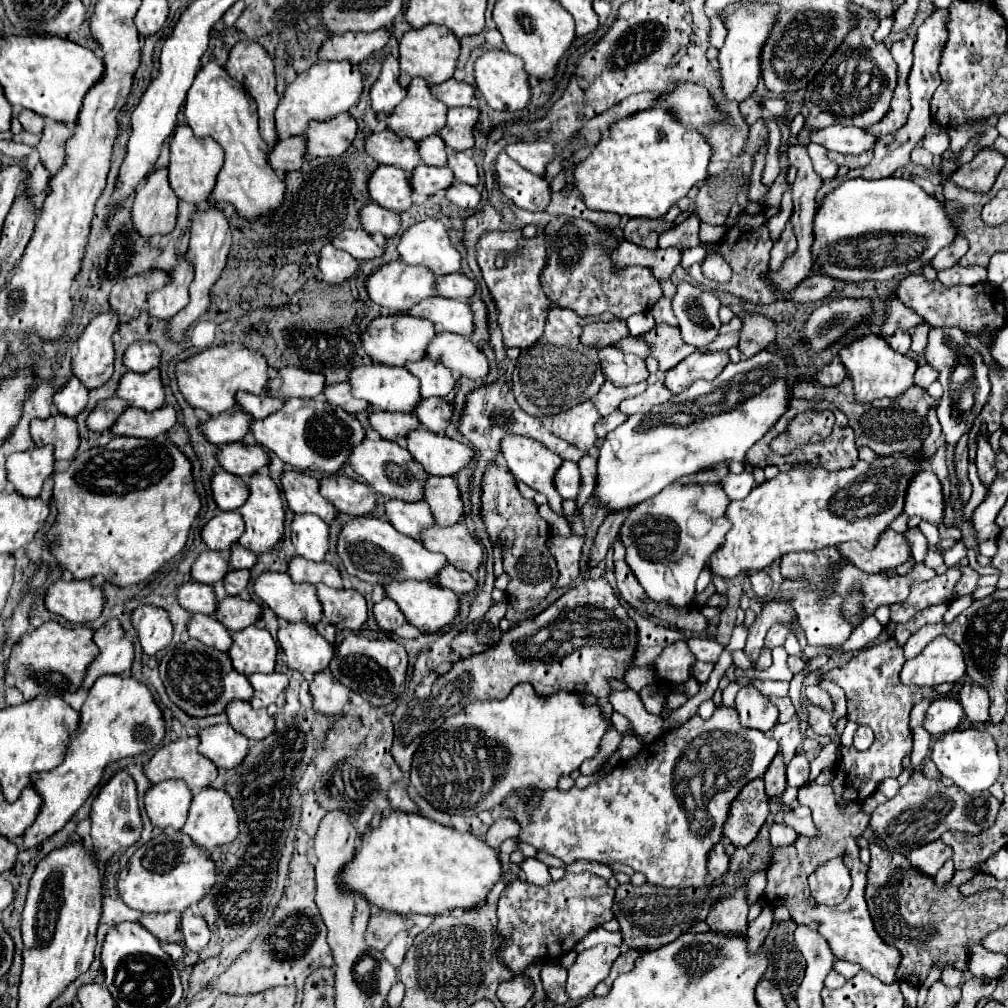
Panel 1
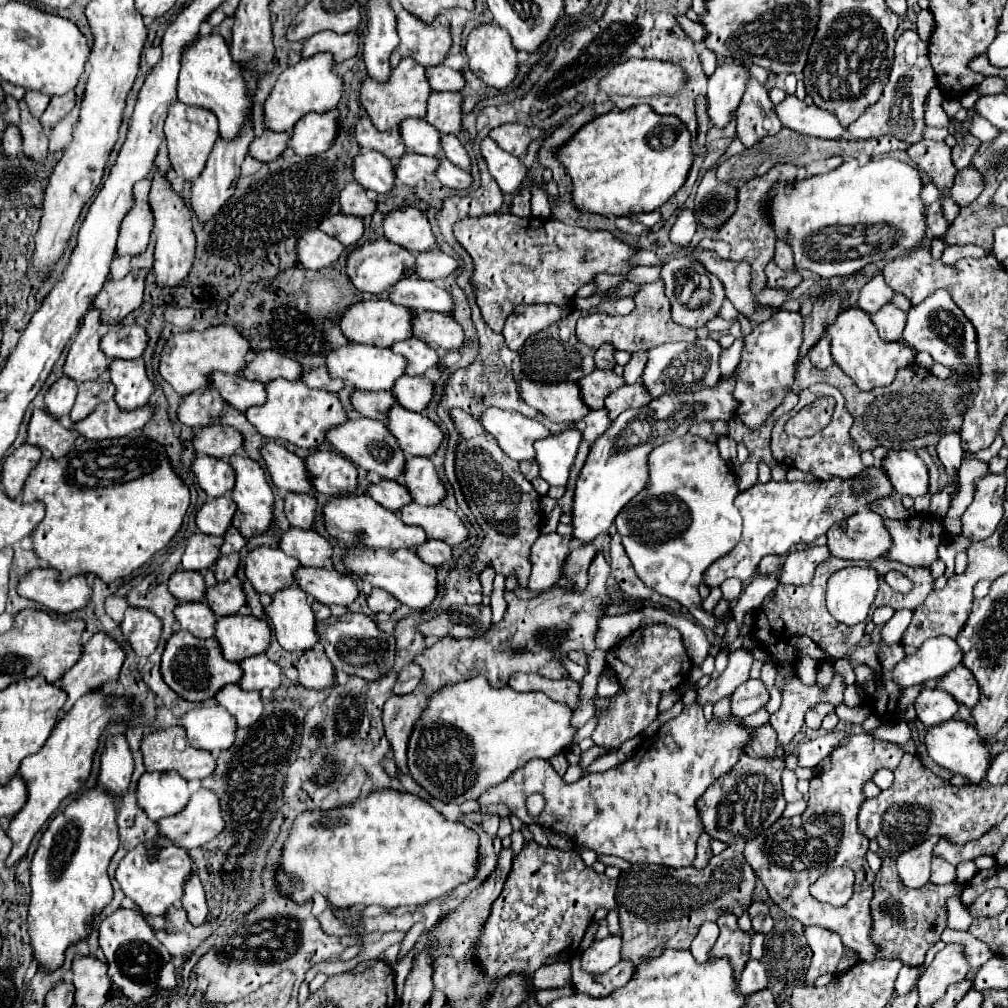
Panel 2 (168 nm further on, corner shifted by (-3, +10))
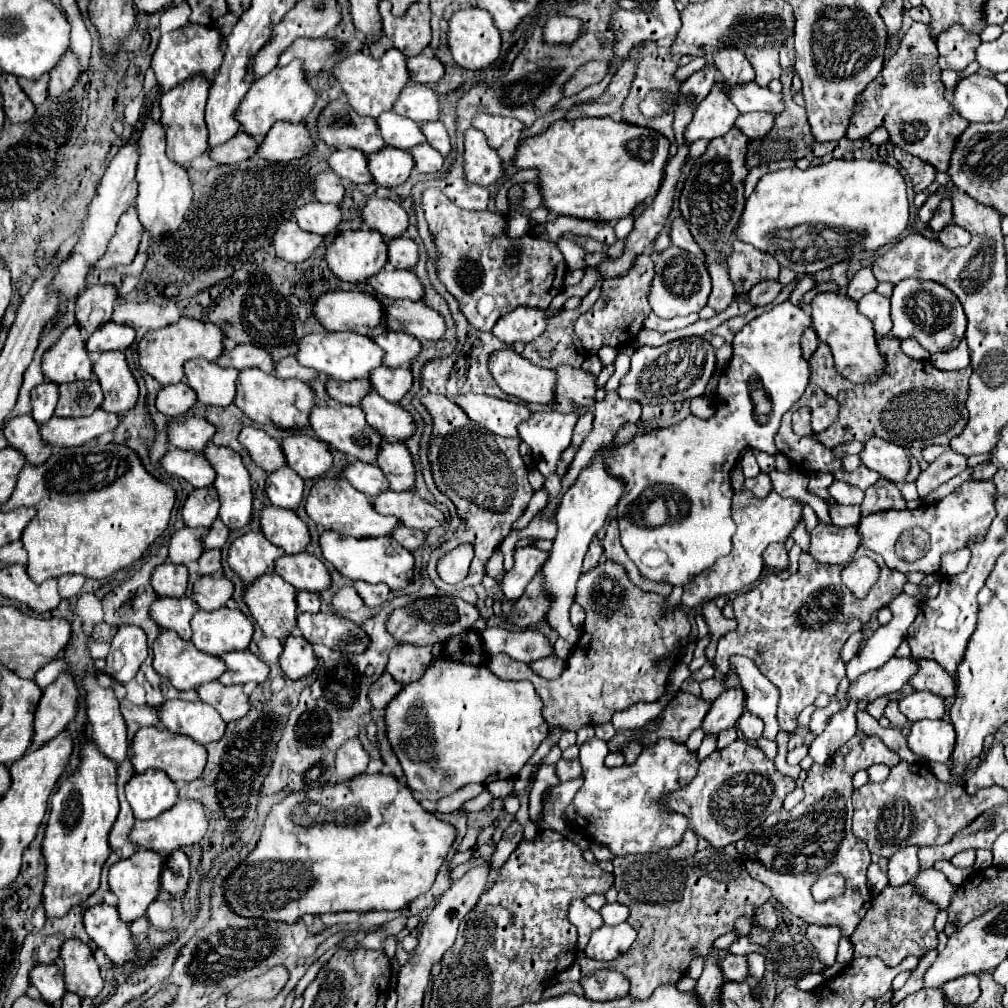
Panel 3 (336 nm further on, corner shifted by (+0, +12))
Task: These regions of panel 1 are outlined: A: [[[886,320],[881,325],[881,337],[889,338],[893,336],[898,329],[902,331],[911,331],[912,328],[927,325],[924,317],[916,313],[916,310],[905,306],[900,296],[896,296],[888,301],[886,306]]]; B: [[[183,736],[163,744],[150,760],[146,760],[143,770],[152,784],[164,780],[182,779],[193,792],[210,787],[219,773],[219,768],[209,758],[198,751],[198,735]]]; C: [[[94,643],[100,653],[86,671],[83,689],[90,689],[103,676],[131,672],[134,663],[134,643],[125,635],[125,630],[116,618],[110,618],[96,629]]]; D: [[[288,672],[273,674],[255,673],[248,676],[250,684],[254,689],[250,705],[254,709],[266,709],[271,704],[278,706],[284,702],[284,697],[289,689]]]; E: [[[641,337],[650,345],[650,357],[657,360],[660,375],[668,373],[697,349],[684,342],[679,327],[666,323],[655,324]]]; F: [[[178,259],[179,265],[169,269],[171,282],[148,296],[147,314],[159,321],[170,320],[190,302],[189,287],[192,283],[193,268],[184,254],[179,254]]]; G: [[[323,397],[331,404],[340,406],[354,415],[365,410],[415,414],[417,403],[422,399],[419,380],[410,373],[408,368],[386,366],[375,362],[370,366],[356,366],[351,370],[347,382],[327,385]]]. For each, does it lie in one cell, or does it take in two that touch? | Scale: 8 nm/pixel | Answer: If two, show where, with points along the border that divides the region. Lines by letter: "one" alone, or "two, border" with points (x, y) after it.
A: one
B: one
C: one
D: one
E: one
F: one
G: two, border (348, 381), (352, 393), (356, 397), (364, 399), (370, 409)

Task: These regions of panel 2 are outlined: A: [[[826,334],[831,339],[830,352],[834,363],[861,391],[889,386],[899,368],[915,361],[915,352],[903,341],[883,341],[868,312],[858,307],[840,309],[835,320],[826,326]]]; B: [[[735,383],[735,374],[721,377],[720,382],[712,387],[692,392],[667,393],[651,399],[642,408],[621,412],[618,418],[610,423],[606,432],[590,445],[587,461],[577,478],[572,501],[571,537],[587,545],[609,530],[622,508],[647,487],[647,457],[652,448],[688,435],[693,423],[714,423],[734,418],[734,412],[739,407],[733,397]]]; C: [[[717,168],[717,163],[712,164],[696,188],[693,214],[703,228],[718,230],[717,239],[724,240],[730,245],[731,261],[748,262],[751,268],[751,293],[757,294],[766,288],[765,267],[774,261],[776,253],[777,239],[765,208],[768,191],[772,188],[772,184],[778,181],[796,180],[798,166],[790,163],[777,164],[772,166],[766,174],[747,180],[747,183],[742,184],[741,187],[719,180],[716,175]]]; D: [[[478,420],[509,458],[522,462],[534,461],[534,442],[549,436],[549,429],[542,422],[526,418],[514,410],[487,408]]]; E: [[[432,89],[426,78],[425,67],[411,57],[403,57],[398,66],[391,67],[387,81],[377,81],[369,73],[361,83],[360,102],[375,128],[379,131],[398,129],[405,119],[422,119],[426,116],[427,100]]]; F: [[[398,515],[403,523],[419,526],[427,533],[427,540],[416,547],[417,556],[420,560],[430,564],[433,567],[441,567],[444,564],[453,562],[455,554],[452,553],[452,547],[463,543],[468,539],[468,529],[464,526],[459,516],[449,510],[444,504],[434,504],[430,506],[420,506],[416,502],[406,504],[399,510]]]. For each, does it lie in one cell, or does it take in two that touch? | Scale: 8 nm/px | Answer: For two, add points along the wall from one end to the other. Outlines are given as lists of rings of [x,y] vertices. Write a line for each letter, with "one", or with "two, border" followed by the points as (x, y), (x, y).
A: one
B: one
C: two, border (738, 187), (735, 210), (718, 231)
D: one
E: one
F: two, border (428, 537), (441, 539), (452, 546)

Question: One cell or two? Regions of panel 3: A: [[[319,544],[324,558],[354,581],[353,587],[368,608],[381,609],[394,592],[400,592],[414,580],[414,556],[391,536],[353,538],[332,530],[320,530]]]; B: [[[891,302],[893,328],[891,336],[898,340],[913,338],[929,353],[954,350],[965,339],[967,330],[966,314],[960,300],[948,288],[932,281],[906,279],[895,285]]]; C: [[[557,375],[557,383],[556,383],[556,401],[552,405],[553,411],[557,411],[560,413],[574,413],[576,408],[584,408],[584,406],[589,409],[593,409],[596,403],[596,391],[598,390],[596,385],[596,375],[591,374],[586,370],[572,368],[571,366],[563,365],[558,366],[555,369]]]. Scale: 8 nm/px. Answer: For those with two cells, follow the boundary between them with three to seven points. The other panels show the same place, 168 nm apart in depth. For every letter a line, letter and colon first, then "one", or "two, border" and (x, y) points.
A: two, border (354, 581), (382, 582), (392, 593)
B: one
C: one

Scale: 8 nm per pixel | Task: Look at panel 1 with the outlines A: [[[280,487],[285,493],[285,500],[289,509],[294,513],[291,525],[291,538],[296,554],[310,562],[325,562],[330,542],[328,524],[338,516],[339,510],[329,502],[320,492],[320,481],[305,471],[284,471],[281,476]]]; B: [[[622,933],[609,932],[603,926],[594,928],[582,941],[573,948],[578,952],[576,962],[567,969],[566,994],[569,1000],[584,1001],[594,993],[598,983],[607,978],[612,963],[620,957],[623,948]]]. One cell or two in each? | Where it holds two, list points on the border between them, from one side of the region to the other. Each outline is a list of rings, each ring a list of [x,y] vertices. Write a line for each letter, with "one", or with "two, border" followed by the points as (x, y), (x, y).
A: two, border (294, 515), (296, 513), (314, 513), (327, 524)
B: two, border (621, 947), (612, 944), (599, 944), (587, 947), (578, 953)

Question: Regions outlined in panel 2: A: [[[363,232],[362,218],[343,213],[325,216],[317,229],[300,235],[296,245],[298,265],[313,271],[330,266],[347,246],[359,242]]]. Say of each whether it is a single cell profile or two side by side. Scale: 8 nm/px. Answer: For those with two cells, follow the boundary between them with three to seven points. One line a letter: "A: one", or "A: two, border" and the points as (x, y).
A: two, border (317, 229), (335, 237), (345, 247)

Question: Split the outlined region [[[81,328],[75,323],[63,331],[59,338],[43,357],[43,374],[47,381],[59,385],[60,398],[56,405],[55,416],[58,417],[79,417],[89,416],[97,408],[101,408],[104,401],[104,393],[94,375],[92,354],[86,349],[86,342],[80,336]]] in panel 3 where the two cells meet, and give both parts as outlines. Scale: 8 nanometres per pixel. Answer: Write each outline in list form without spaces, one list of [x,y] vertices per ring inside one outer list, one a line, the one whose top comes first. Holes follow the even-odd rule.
[[[75,323],[63,331],[59,338],[43,357],[43,374],[47,381],[55,382],[58,385],[74,382],[76,380],[95,379],[92,354],[86,349],[86,342],[80,336],[81,328]]]
[[[95,379],[76,380],[59,385],[60,398],[56,405],[55,416],[89,416],[101,408],[104,393],[100,381]]]

